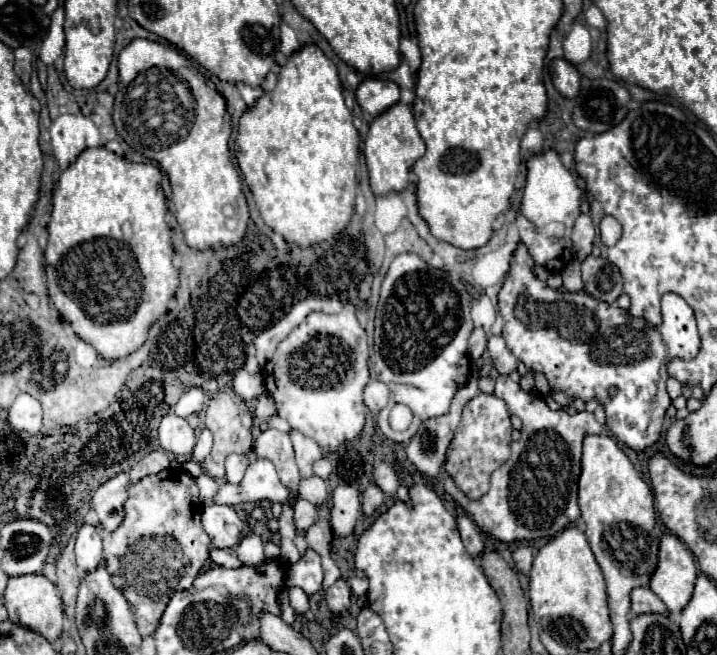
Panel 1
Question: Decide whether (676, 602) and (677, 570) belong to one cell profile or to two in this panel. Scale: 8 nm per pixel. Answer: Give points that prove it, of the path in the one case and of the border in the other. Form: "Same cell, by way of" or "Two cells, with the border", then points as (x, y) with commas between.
Same cell, by way of (673, 587)

